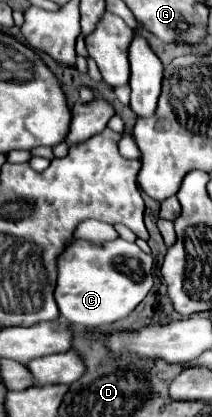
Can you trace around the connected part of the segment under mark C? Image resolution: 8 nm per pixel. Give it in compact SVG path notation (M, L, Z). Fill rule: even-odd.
M73 237L59 255L57 269L55 301L61 317L83 327L101 327L125 319L153 287L153 257L143 253L135 243L123 239L97 245Z

